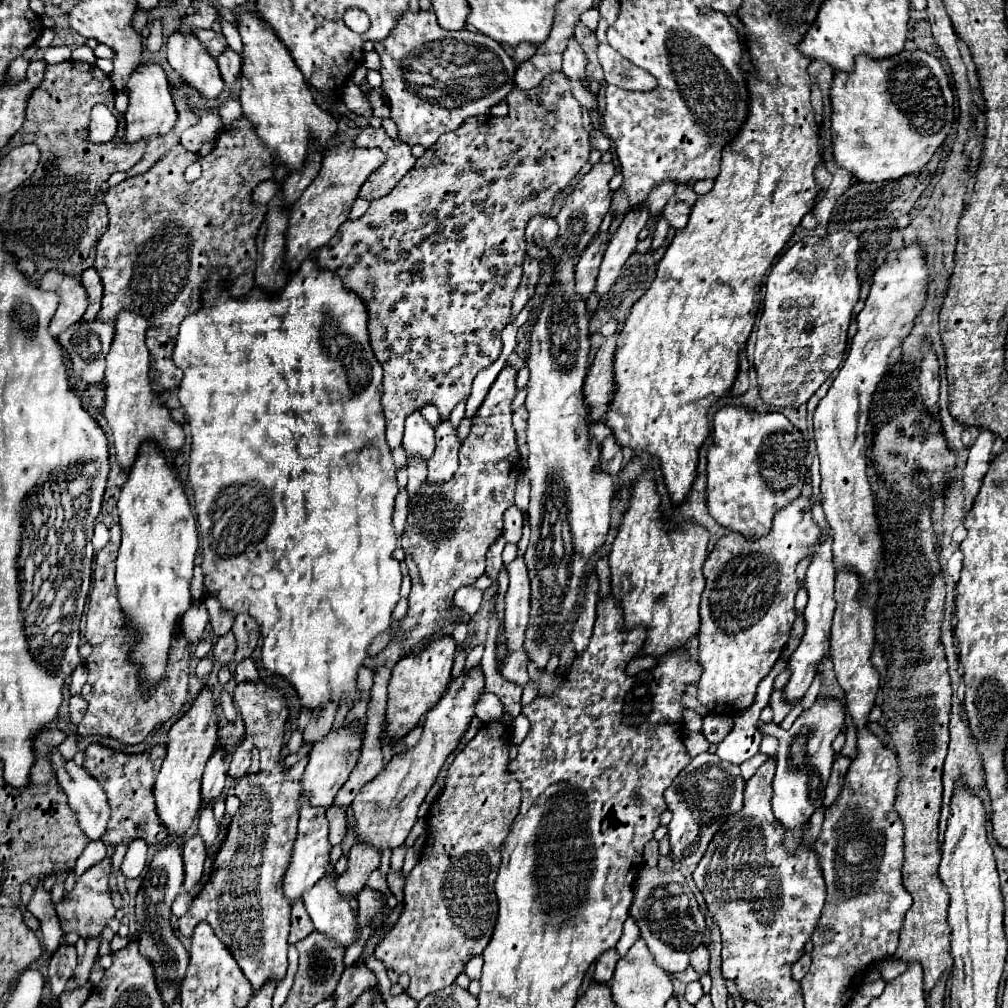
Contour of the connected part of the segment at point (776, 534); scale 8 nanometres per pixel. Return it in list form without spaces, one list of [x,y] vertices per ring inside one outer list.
[[[799,497],[779,513],[775,513],[771,533],[751,541],[739,533],[723,535],[715,549],[709,553],[703,575],[707,579],[701,597],[701,629],[699,629],[699,665],[703,667],[701,679],[697,683],[697,701],[715,713],[735,715],[747,709],[757,691],[757,683],[771,671],[779,659],[789,631],[795,621],[795,593],[797,593],[797,563],[807,555],[807,551],[819,539],[819,527],[811,517],[811,501]]]

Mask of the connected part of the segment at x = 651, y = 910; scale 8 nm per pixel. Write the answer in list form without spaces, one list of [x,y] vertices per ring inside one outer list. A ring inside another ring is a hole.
[[[643,867],[637,883],[635,883],[635,897],[629,913],[633,913],[635,921],[641,927],[641,935],[647,941],[653,961],[659,963],[667,973],[679,973],[689,967],[689,953],[695,945],[703,943],[705,933],[705,919],[697,907],[695,901],[695,913],[687,909],[685,903],[679,903],[679,889],[675,891],[673,885],[681,885],[683,891],[687,891],[685,877],[679,871],[673,873],[661,873],[657,869]]]

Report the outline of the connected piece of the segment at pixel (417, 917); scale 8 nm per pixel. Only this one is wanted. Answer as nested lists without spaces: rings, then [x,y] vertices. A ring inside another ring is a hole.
[[[495,721],[495,723],[487,723],[479,729],[479,733],[465,745],[465,749],[455,757],[455,761],[449,765],[447,769],[447,779],[445,779],[445,787],[439,795],[439,799],[435,801],[435,805],[431,807],[429,811],[429,839],[427,839],[427,847],[419,859],[419,863],[413,867],[413,871],[409,873],[409,877],[405,879],[405,909],[397,921],[397,925],[385,935],[385,939],[381,941],[381,945],[375,949],[375,957],[387,967],[387,969],[393,969],[397,973],[407,973],[411,977],[411,983],[409,983],[409,989],[407,989],[407,995],[411,995],[415,1001],[421,1001],[425,995],[429,993],[435,993],[447,985],[451,985],[455,981],[455,977],[459,973],[463,973],[463,967],[465,963],[477,955],[477,953],[483,953],[483,949],[487,947],[491,935],[493,935],[493,927],[495,927],[495,921],[497,921],[497,897],[495,897],[495,891],[493,891],[493,885],[495,885],[495,877],[497,877],[497,871],[499,871],[499,861],[501,861],[501,845],[505,841],[505,837],[509,835],[509,829],[511,829],[511,823],[513,819],[517,817],[519,813],[519,799],[521,799],[521,785],[519,781],[507,773],[507,765],[509,765],[509,727],[507,723],[503,721]]]

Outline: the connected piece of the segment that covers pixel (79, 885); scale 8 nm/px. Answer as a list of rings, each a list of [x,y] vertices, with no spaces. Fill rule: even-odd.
[[[105,857],[103,861],[89,867],[79,877],[73,891],[67,893],[63,897],[63,901],[57,905],[57,917],[61,919],[61,927],[63,927],[65,933],[77,931],[81,937],[87,937],[87,939],[95,937],[95,935],[99,935],[103,931],[107,919],[111,919],[115,915],[115,905],[111,901],[111,893],[109,893],[109,885],[107,885],[109,873],[111,873],[111,859]]]

